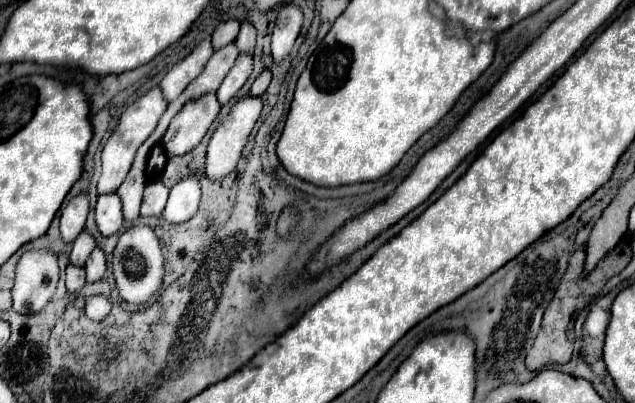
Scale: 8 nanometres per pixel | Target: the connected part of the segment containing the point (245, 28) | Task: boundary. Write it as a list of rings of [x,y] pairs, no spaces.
[[[242,22],[240,34],[236,38],[236,46],[242,54],[248,54],[248,52],[254,50],[254,46],[256,46],[256,28],[250,22]]]

